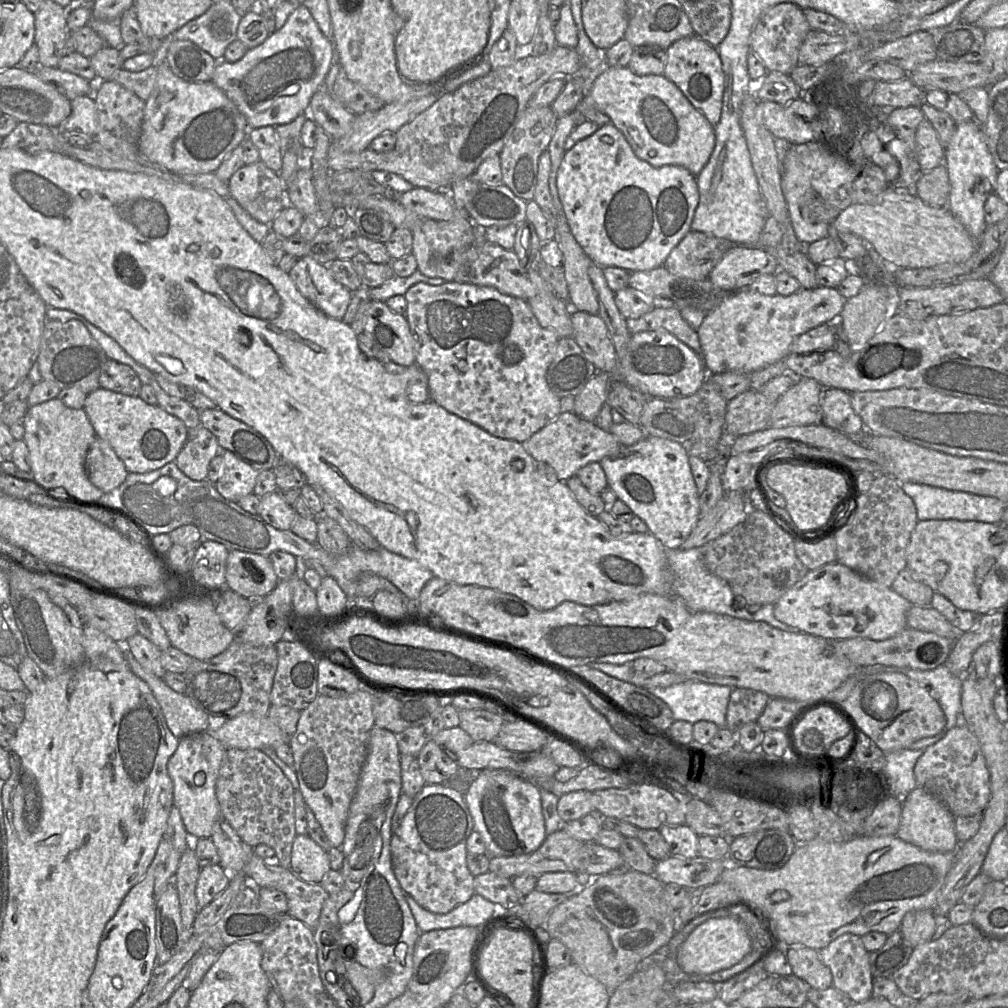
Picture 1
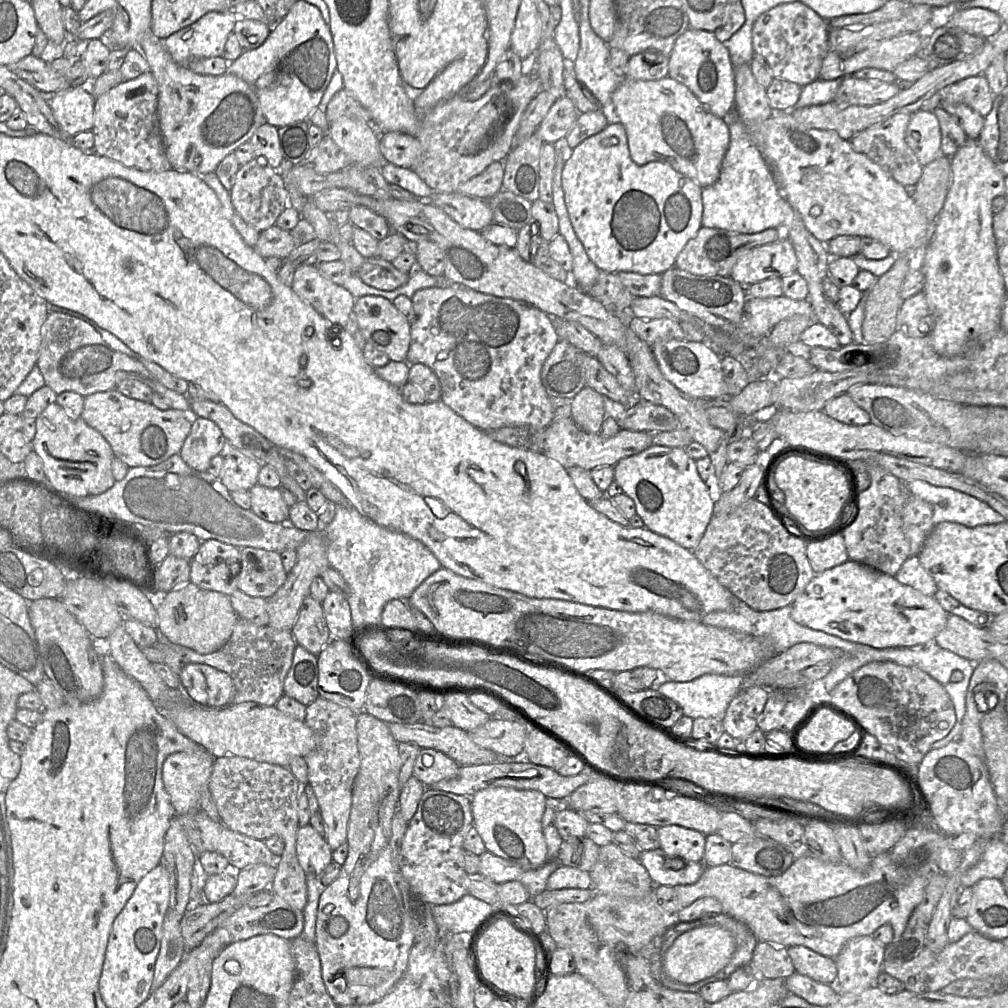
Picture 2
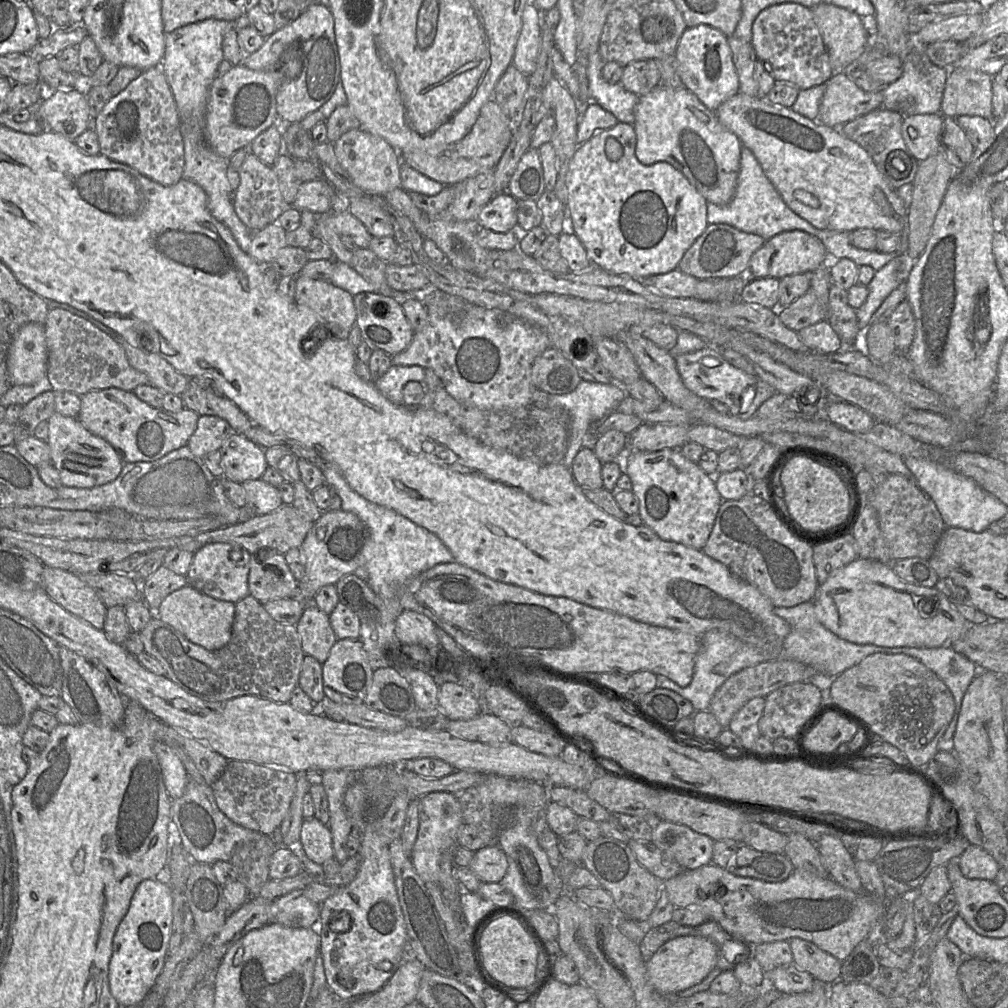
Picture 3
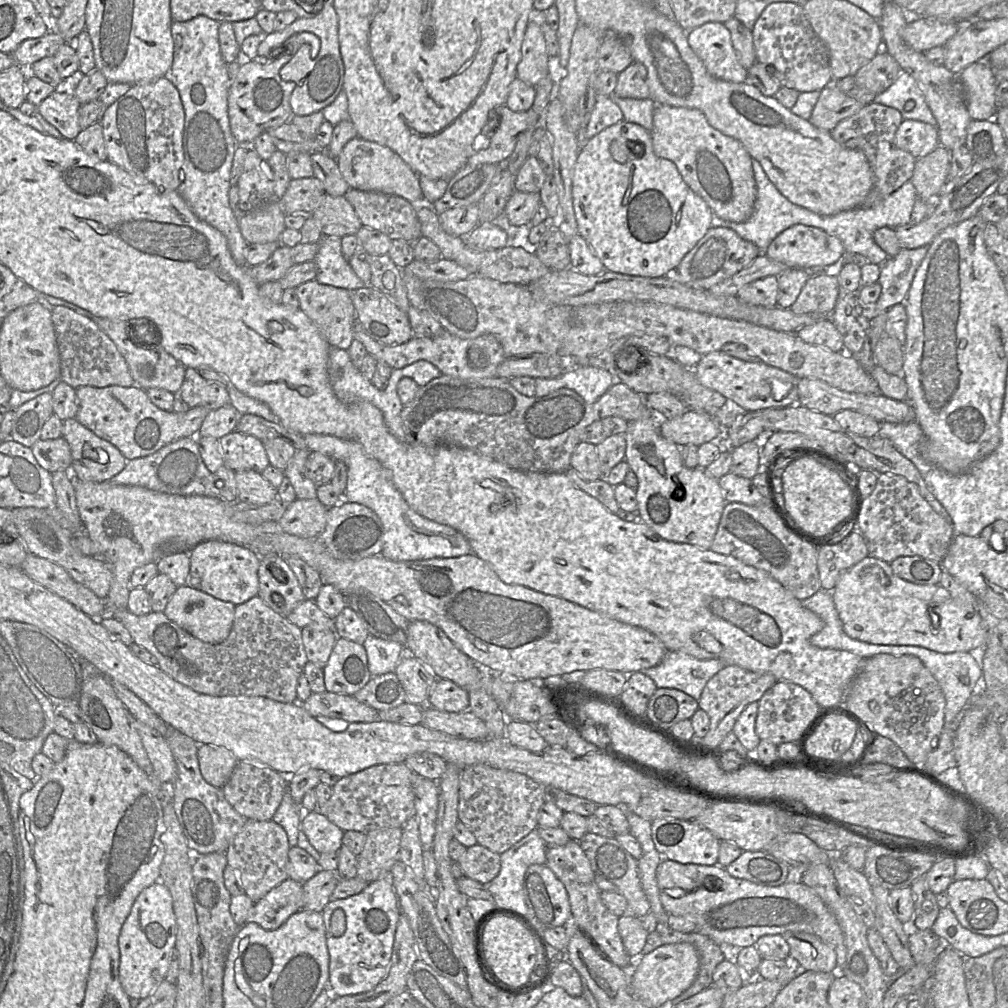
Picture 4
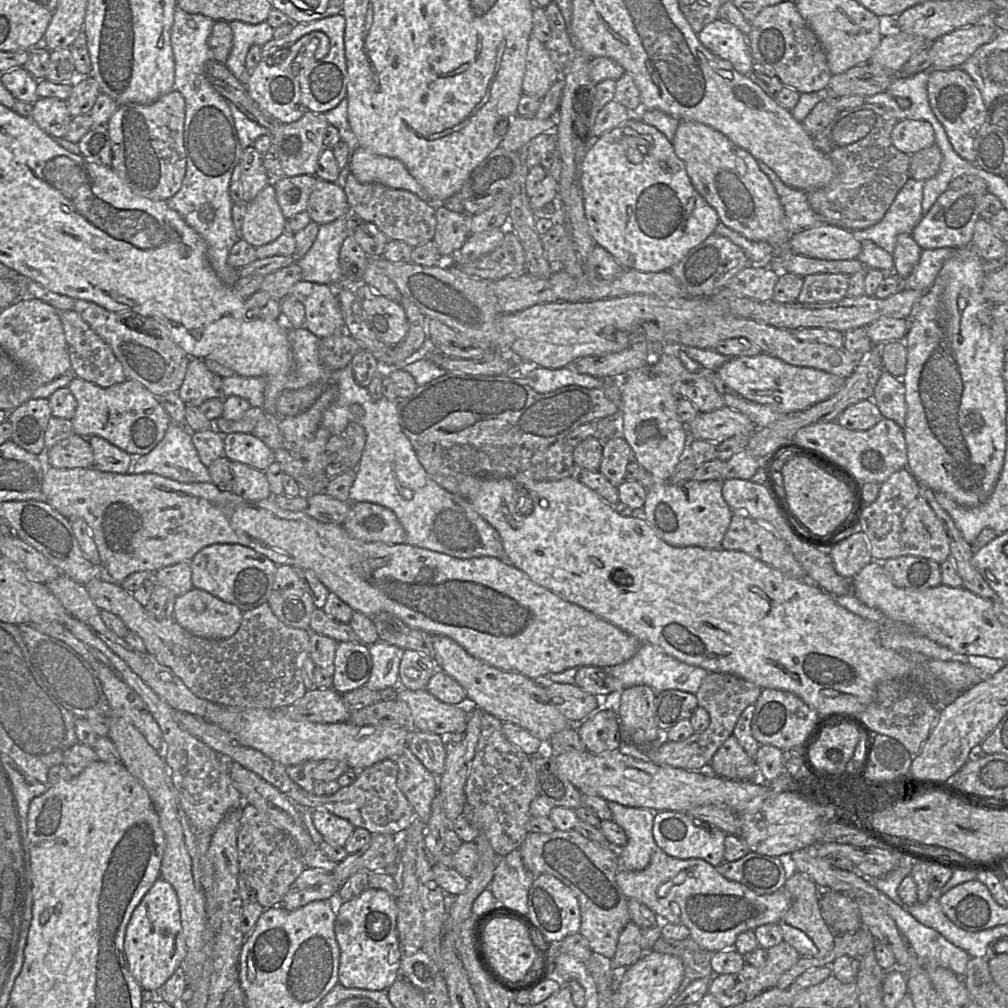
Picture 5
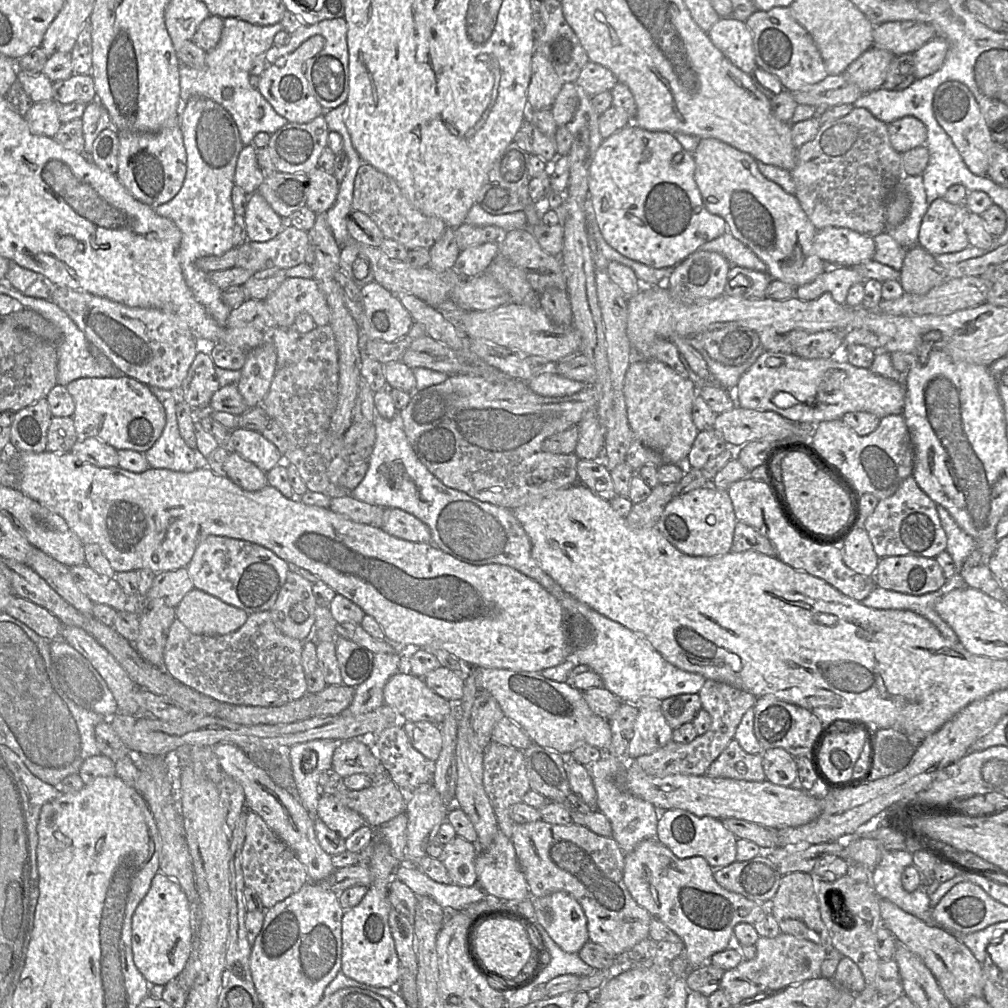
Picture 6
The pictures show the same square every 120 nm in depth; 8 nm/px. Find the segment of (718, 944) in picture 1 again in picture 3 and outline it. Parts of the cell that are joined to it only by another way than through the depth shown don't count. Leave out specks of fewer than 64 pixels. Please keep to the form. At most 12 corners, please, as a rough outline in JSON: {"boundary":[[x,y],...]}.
{"boundary":[[702,936],[665,942],[646,961],[652,988],[673,994],[715,968]]}

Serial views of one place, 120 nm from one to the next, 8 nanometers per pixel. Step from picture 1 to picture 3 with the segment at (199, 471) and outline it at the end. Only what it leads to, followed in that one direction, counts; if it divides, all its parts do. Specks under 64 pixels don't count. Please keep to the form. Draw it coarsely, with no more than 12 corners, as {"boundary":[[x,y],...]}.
{"boundary":[[199,416],[187,446],[199,458],[234,434],[217,416]]}

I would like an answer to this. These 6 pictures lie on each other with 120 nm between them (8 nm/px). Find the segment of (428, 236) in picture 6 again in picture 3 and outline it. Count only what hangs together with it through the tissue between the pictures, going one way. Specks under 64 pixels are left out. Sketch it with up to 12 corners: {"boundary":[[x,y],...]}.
{"boundary":[[372,195],[349,198],[349,211],[372,237],[393,237],[390,218]]}

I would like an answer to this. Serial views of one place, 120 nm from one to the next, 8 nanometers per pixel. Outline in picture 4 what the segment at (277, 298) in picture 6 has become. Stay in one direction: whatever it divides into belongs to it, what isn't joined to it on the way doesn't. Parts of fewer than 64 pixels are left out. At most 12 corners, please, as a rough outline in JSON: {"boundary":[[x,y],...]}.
{"boundary":[[312,280],[295,288],[299,308],[330,346],[347,350],[351,292]]}

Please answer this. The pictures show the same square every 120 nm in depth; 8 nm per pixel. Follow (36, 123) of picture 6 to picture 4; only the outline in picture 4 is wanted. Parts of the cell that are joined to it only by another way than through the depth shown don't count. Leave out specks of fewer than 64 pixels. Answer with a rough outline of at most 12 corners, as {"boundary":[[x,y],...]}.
{"boundary":[[56,88],[36,110],[63,138],[81,131],[80,102]]}

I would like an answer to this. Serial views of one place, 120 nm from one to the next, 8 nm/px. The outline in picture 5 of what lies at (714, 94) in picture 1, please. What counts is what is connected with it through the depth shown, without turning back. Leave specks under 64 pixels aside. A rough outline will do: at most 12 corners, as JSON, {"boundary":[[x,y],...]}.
{"boundary":[[719,18],[697,37],[714,55],[748,75],[747,37]]}

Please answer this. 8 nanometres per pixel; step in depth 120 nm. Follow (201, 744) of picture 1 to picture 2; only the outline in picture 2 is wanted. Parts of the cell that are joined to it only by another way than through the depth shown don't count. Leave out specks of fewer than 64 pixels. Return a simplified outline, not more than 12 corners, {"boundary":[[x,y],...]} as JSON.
{"boundary":[[170,754],[162,779],[175,815],[200,809],[215,758]]}

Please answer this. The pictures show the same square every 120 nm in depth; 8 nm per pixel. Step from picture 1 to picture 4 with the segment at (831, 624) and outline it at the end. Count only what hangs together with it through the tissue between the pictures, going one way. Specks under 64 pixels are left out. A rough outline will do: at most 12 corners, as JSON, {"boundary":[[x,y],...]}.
{"boundary":[[871,555],[832,593],[843,630],[940,653],[985,647],[972,605]]}

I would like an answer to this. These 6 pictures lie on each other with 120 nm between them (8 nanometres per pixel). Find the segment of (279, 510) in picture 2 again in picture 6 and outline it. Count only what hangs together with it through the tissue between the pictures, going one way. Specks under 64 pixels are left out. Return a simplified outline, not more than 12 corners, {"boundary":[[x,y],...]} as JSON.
{"boundary":[[230,451],[226,476],[246,491],[259,491],[267,476]]}

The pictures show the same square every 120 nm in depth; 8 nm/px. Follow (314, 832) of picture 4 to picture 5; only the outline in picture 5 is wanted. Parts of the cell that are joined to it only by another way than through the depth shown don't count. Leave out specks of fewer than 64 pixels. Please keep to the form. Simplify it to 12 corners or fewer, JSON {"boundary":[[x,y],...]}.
{"boundary":[[326,809],[312,821],[323,840],[344,847],[355,827]]}

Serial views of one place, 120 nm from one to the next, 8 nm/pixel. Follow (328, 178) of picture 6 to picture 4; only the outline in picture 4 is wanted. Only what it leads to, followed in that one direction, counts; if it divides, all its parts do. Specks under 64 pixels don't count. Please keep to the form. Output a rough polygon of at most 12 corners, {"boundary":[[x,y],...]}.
{"boundary":[[325,193],[311,214],[323,236],[356,235],[362,223],[345,196]]}

